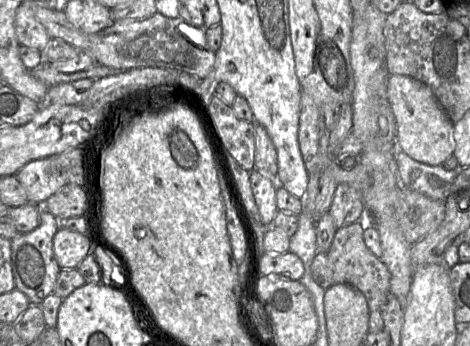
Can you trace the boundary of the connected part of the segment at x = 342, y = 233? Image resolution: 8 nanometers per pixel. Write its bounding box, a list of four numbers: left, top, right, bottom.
[326,217,390,312]

